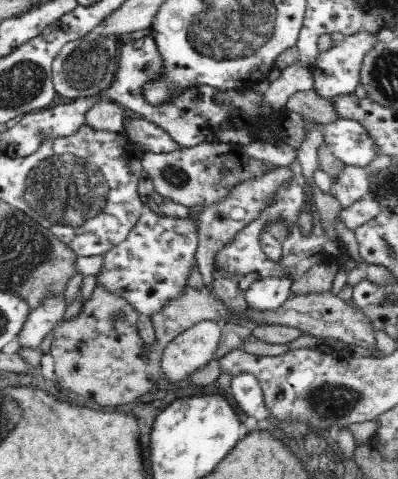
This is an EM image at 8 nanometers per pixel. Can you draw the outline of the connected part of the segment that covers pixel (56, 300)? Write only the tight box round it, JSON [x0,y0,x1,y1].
[18,294,66,349]

